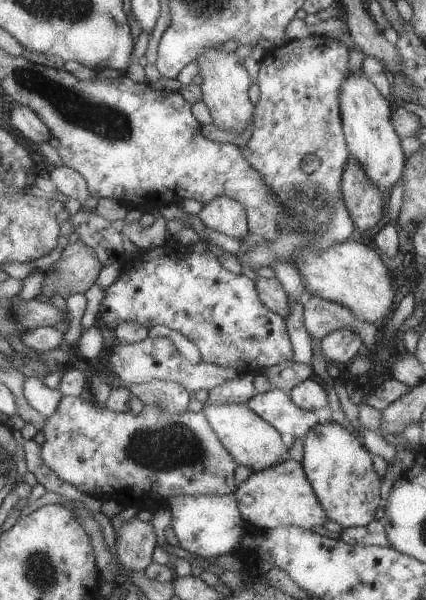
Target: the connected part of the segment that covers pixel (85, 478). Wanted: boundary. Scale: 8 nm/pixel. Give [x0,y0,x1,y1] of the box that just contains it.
[42,395,238,511]

